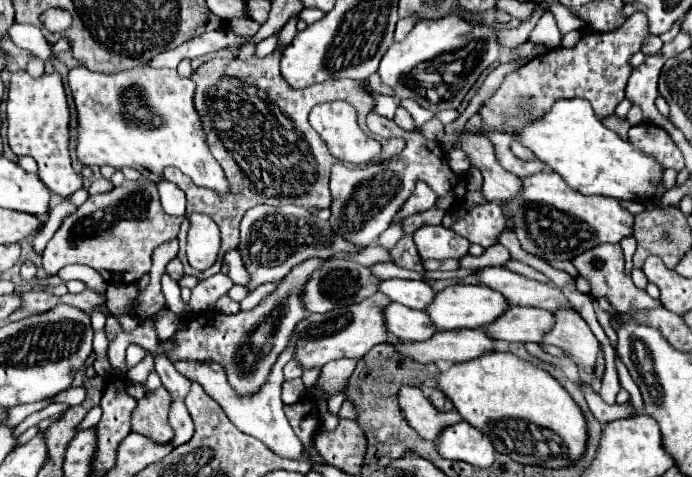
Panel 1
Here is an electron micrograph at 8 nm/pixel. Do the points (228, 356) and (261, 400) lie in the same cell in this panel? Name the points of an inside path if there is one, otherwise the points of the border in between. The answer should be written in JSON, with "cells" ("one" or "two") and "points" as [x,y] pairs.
{"cells":"two","points":[[209,360],[216,360],[222,364],[222,367],[225,367],[230,385],[241,396],[253,395],[266,382],[268,376]]}

